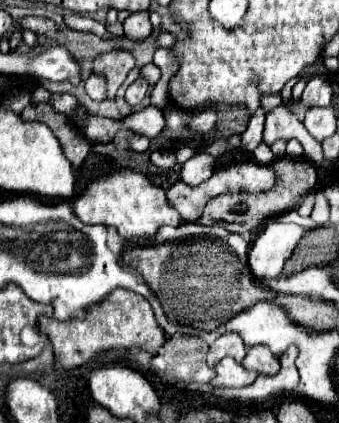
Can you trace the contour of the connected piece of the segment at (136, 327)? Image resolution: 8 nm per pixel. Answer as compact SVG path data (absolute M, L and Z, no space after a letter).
M116 288L100 304L90 306L82 320L72 318L66 322L58 322L56 318L40 316L38 330L50 338L50 344L56 354L56 362L62 364L62 368L66 370L78 368L80 364L108 350L138 348L138 350L148 350L150 354L156 354L158 348L166 342L166 336L162 328L156 324L156 318L148 300L126 288Z

